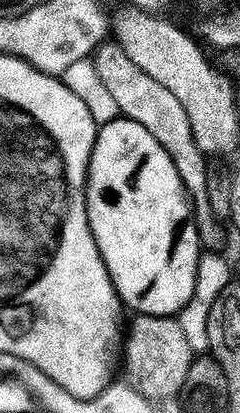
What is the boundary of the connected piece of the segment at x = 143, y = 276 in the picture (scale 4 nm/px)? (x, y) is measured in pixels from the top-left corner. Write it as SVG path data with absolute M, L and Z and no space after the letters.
M118 116L99 126L85 172L85 207L109 279L128 309L130 306L137 314L177 316L184 306L194 301L193 289L199 286L197 261L203 253L203 243L197 232L193 203L171 156L167 156L159 140L143 124Z

